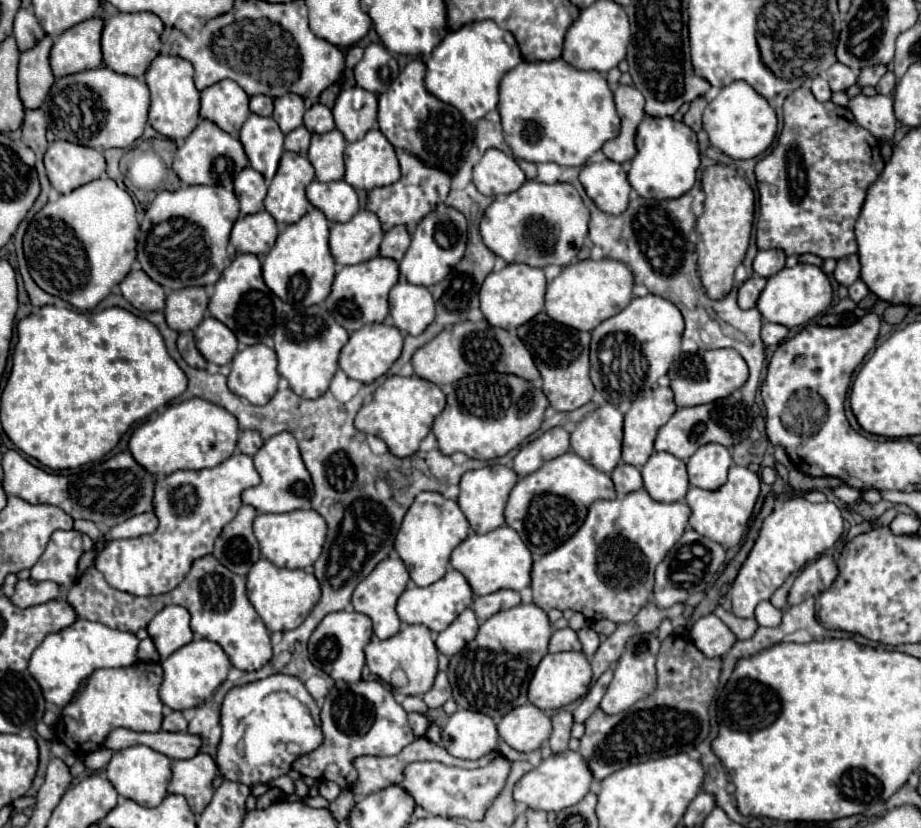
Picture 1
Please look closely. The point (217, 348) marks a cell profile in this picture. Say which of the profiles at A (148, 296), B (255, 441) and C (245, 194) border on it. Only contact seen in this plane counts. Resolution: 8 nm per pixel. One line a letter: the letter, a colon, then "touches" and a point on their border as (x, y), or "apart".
A: apart
B: apart
C: apart

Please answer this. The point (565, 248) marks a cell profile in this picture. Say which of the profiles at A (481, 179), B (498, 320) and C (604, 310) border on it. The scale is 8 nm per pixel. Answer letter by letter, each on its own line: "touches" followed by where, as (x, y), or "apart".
A: touches (511, 192)
B: touches (526, 264)
C: touches (558, 264)

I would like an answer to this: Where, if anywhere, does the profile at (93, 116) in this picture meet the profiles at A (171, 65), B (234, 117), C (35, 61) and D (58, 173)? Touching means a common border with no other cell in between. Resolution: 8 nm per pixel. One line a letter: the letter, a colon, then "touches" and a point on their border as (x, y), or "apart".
A: touches (149, 99)
B: apart
C: touches (48, 92)
D: touches (80, 144)

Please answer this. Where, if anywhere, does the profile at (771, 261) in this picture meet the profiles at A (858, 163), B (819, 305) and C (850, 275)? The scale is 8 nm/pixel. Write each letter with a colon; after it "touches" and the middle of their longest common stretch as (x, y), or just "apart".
A: touches (775, 248)
B: touches (776, 272)
C: apart

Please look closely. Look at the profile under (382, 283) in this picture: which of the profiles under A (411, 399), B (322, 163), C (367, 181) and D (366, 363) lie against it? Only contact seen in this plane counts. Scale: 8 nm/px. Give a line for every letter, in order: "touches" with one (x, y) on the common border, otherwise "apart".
A: apart
B: apart
C: apart
D: touches (368, 324)

